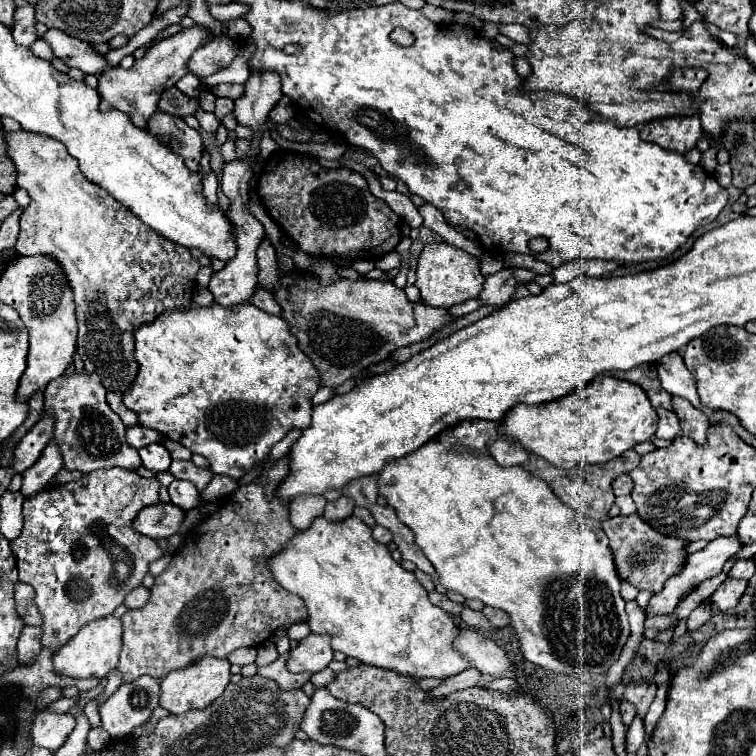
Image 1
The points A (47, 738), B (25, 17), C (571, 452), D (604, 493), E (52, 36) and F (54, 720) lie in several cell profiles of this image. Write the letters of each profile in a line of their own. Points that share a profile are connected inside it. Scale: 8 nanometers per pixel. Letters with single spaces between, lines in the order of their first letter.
A F
B
C
D
E

